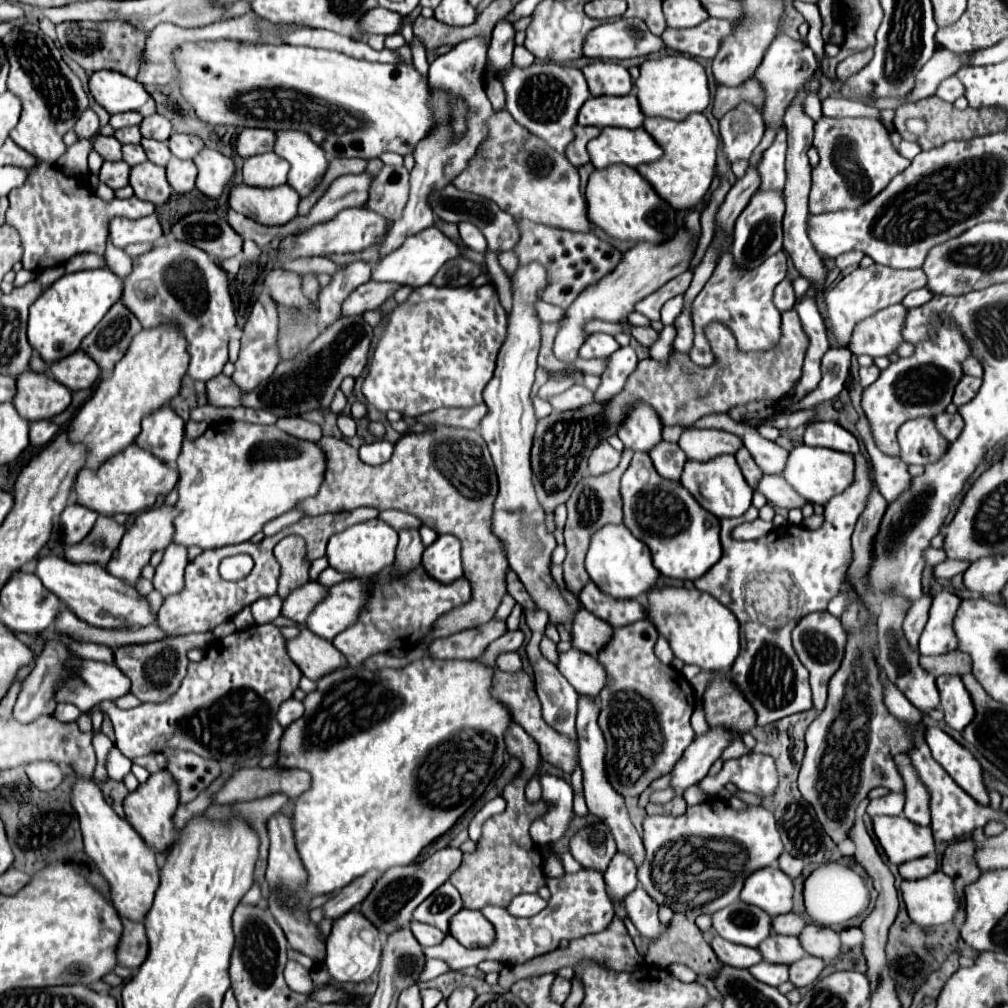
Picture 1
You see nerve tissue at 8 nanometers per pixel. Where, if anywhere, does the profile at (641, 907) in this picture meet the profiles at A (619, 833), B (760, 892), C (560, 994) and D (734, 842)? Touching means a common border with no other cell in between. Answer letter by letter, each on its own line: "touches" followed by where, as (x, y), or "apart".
A: apart
B: apart
C: apart
D: touches (648, 894)

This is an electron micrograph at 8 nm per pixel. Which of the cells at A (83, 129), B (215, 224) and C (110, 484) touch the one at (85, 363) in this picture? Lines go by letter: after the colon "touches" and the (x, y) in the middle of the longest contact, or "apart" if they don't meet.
A: apart
B: apart
C: apart

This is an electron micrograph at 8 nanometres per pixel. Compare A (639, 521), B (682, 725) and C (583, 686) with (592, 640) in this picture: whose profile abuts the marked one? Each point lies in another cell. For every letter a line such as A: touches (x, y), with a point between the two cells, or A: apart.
A: apart
B: touches (605, 643)
C: touches (584, 651)

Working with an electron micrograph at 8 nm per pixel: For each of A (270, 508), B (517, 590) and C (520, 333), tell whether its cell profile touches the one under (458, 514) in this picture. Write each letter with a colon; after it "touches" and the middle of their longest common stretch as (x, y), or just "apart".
A: touches (323, 477)
B: touches (505, 580)
C: touches (494, 498)

